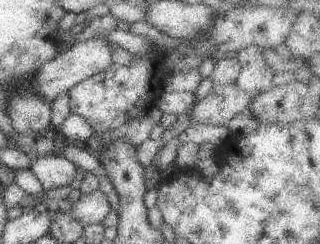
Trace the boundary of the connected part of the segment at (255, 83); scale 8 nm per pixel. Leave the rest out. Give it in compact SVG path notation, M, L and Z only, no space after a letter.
M248 46L240 50L235 57L240 62L240 73L236 87L251 94L268 91L274 84L274 72L264 59L264 50L256 46Z

